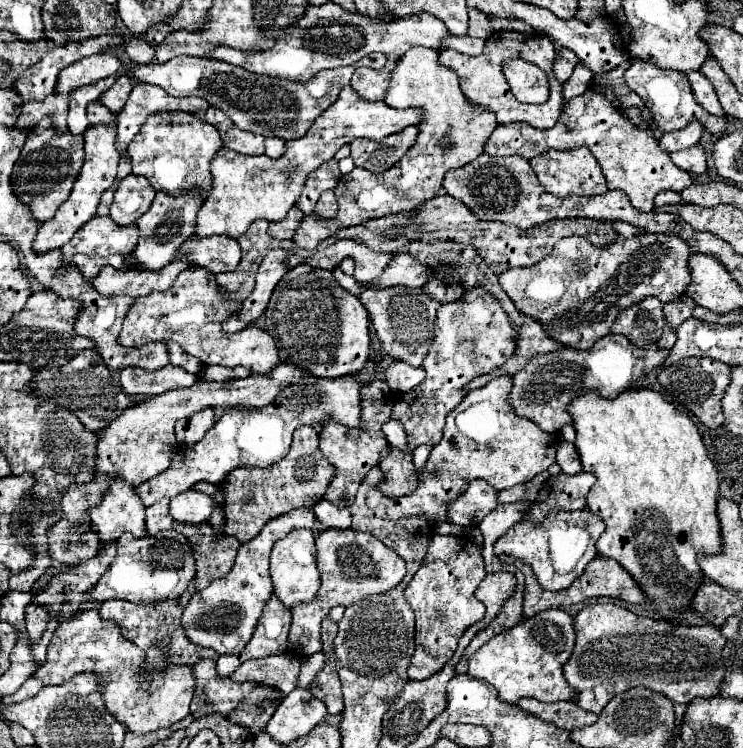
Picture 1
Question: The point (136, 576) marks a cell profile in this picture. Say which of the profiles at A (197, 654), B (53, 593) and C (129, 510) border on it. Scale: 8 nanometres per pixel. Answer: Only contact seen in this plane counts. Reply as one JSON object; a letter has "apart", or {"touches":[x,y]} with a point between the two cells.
{"A":{"touches":[143,602]},"B":{"touches":[105,570]},"C":{"touches":[132,534]}}

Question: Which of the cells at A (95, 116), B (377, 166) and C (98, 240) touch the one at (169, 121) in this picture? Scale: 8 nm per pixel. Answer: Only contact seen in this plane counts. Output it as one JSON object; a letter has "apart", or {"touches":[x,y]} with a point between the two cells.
{"A":"apart","B":"apart","C":"apart"}

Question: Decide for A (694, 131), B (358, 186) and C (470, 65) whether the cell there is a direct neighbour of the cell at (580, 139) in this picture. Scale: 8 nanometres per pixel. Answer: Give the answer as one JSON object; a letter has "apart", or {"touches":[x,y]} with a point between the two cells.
{"A":{"touches":[663,149]},"B":{"touches":[488,139]},"C":{"touches":[532,125]}}

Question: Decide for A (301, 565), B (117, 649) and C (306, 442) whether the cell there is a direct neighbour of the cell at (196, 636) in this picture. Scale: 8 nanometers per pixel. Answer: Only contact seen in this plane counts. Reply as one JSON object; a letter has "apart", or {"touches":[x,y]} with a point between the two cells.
{"A":{"touches":[273,546]},"B":"apart","C":{"touches":[272,519]}}

